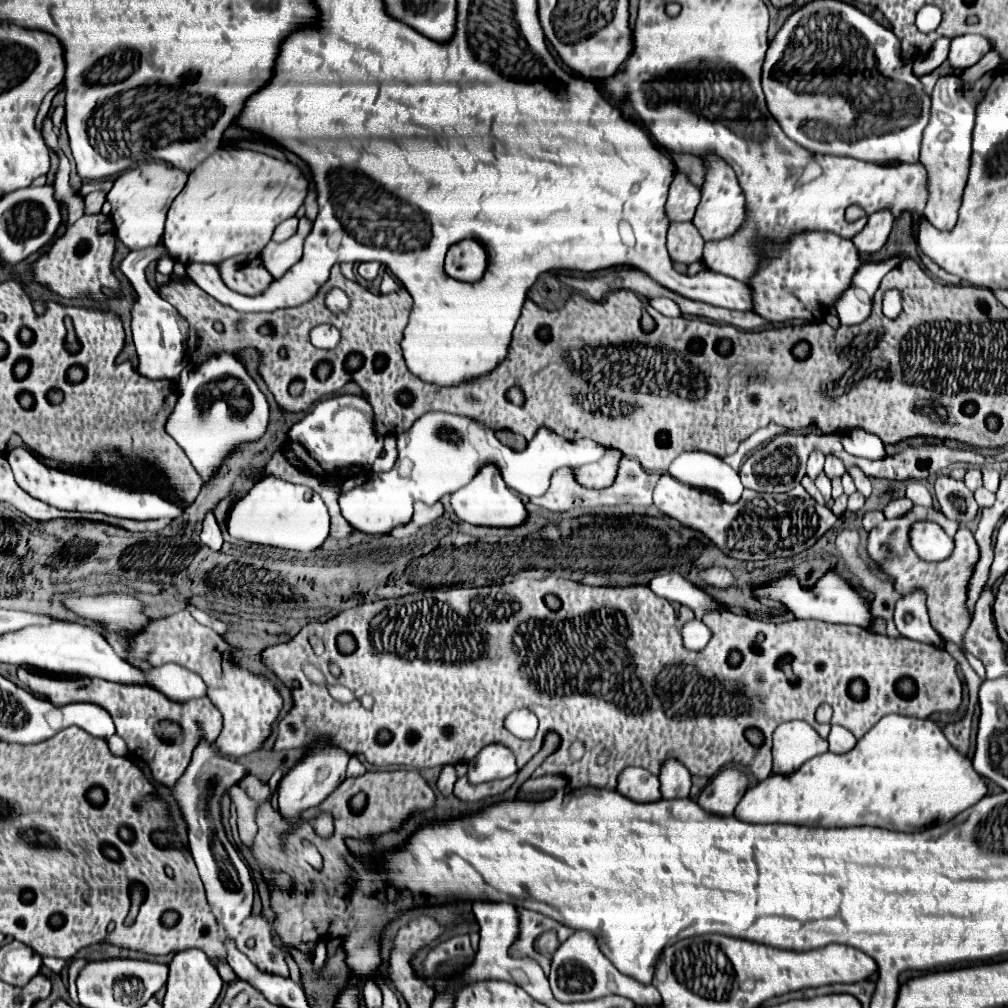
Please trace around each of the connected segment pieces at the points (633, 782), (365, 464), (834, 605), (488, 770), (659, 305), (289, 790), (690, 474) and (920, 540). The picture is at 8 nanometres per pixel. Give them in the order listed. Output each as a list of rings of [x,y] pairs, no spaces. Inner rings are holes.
[[[624,768],[618,776],[618,786],[616,790],[636,802],[654,802],[660,800],[660,782],[658,776],[654,776],[652,772],[648,772],[646,768]]]
[[[336,396],[320,402],[312,412],[296,422],[290,428],[288,438],[302,444],[326,472],[336,472],[336,468],[352,466],[370,470],[372,462],[382,452],[382,440],[378,440],[374,434],[372,416],[372,406],[362,396]]]
[[[828,570],[812,588],[804,588],[796,576],[784,576],[774,582],[762,584],[752,590],[752,596],[756,600],[772,600],[790,610],[796,618],[814,618],[824,622],[842,622],[842,624],[856,624],[862,628],[868,628],[874,620],[874,616],[868,612],[868,600],[836,570]]]
[[[504,744],[484,746],[474,760],[468,762],[468,780],[472,784],[490,782],[496,778],[508,778],[518,772],[514,752]]]
[[[652,298],[652,300],[648,300],[648,304],[652,306],[652,308],[656,308],[660,314],[664,314],[664,316],[680,316],[682,312],[680,312],[680,308],[670,300],[670,298]]]
[[[324,740],[316,742],[308,756],[304,760],[300,760],[300,764],[296,764],[280,782],[278,786],[278,810],[284,816],[284,820],[288,820],[288,824],[300,824],[302,820],[302,812],[318,806],[320,802],[324,802],[344,780],[346,774],[346,764],[348,764],[350,754],[340,750],[340,748],[332,748],[328,744],[324,744]]]
[[[684,452],[668,468],[668,474],[682,484],[712,490],[726,502],[738,502],[742,496],[742,482],[738,472],[722,458],[708,452]]]
[[[920,520],[910,528],[910,544],[912,550],[928,562],[944,560],[952,554],[954,540],[936,524],[928,520]]]

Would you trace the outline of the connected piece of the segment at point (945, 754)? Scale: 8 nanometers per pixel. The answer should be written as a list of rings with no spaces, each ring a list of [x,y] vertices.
[[[888,714],[850,752],[824,752],[804,762],[796,772],[772,774],[752,786],[740,800],[736,818],[752,824],[880,826],[914,832],[934,822],[952,820],[986,792],[972,760],[948,742],[936,722]]]

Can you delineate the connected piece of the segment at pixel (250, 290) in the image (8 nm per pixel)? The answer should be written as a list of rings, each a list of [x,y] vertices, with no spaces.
[[[234,256],[230,260],[224,260],[220,264],[220,274],[228,288],[248,296],[256,296],[264,292],[266,286],[272,282],[270,272],[264,268],[258,256],[256,258]]]

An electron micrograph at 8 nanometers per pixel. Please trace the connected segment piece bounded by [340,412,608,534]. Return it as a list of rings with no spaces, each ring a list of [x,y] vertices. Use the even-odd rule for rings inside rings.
[[[432,412],[432,418],[428,414],[424,420],[426,424],[414,424],[410,430],[396,438],[398,460],[392,470],[380,474],[372,472],[362,486],[356,486],[340,496],[342,516],[356,530],[366,534],[390,532],[394,526],[404,524],[412,518],[412,506],[416,500],[422,500],[426,504],[438,502],[444,494],[452,494],[458,488],[466,486],[484,464],[496,464],[508,488],[526,498],[532,498],[542,496],[548,490],[550,476],[558,468],[578,468],[592,464],[598,462],[604,452],[608,452],[608,448],[590,438],[566,440],[547,428],[540,428],[526,449],[517,452],[504,446],[490,428],[476,420],[444,412]],[[448,428],[458,434],[458,440],[446,438]]]

